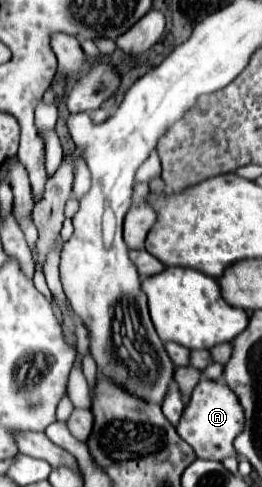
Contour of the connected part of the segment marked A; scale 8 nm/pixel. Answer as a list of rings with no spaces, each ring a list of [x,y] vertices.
[[[202,379],[196,385],[196,389],[192,391],[190,403],[184,409],[176,431],[194,449],[196,457],[222,461],[224,457],[236,455],[232,441],[242,431],[242,427],[244,427],[244,411],[242,411],[242,405],[238,403],[238,397],[234,395],[234,391],[228,385],[224,385],[222,381]]]

